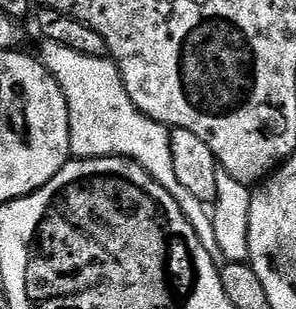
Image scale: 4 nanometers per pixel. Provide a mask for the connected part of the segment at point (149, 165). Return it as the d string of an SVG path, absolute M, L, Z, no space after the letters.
M43 40L41 44L40 60L58 80L68 103L71 154L78 159L127 157L144 167L144 171L148 171L148 175L152 175L152 179L156 179L156 183L160 183L160 187L164 187L164 191L176 199L180 211L184 211L188 223L192 223L204 249L212 256L212 261L219 269L225 266L228 262L216 243L214 221L207 202L194 198L180 183L180 179L176 179L176 170L172 168L170 129L142 114L131 90L122 80L118 66L106 57L80 55L80 51L72 51L72 47L64 47L55 41Z

